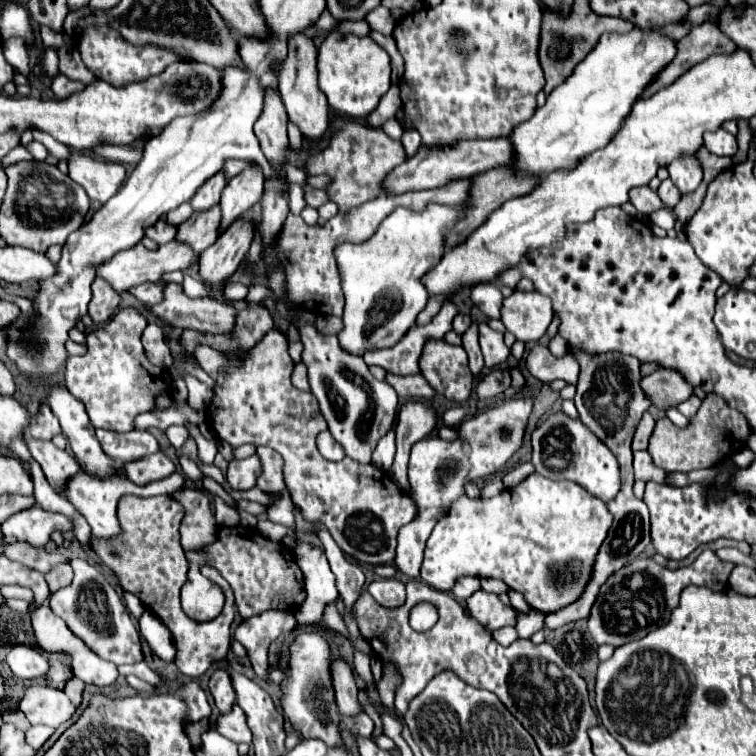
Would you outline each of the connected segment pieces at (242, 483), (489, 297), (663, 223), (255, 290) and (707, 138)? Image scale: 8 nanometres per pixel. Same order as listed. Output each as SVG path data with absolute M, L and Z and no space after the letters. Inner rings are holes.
M252 455L242 461L230 461L226 479L232 489L252 489L256 485L258 473L260 473L260 459Z
M482 283L482 287L470 289L472 303L490 319L500 319L502 309L502 293L496 283Z
M662 209L662 211L654 211L654 215L650 215L650 221L654 221L658 227L662 229L674 229L674 215L668 211L668 209Z
M254 283L254 285L250 285L250 293L248 293L246 301L250 301L250 303L262 303L264 305L266 297L274 297L274 293L266 285Z
M724 129L714 131L714 133L706 133L704 135L704 145L708 147L708 151L712 151L716 155L726 155L726 157L732 157L736 153L736 149L738 149L736 137L730 135Z

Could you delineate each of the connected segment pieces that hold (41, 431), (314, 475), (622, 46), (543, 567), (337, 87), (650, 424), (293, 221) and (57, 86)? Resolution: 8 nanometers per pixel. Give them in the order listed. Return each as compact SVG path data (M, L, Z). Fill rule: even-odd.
M42 403L38 413L32 417L28 433L34 439L46 439L46 441L50 441L54 435L60 433L60 423L58 423L58 419L54 417L54 413L50 411L50 407L46 403Z
M272 329L246 355L222 355L214 347L200 345L194 349L194 357L216 381L212 401L206 409L216 437L232 447L250 443L278 451L284 459L286 489L306 521L322 521L338 547L344 547L344 555L354 561L366 565L394 563L398 529L410 523L418 515L418 509L410 495L374 465L360 465L352 459L334 463L318 453L316 437L328 425L314 395L298 391L290 383L294 361L288 355L286 337ZM336 473L340 473L340 479L334 479Z
M636 25L630 33L604 33L570 79L548 95L546 105L538 107L532 119L516 125L510 133L510 141L516 147L514 169L528 175L572 169L584 155L606 147L622 127L622 119L630 115L630 107L674 55L676 41L660 25L650 29Z
M532 473L530 477L526 477L522 483L518 483L516 487L512 489L504 489L504 493L492 497L492 499L470 499L470 497L462 497L462 499L456 499L452 505L450 505L450 511L446 511L446 515L442 515L442 519L438 519L430 539L426 541L426 551L424 551L424 561L422 561L422 581L438 591L450 591L452 585L456 583L456 579L460 577L466 577L466 575L472 575L472 577L490 577L490 579L500 579L504 581L510 589L514 591L520 591L524 595L524 601L534 609L534 611L540 611L540 613L552 613L552 611L558 611L562 607L568 607L570 603L574 603L582 591L586 589L586 583L590 581L590 571L594 567L594 559L596 559L596 553L602 545L602 541L606 539L606 533L612 525L612 515L606 507L606 503L602 503L600 499L596 499L594 495L588 495L586 489L582 489L578 483L572 483L572 481L550 481L546 477L542 477L540 473Z
M330 33L320 49L318 49L318 87L326 95L326 101L330 109L348 115L348 117L366 117L370 115L376 107L380 97L388 91L390 87L390 57L388 53L374 43L370 37L356 37L356 35L340 35L340 33Z
M644 413L638 427L636 427L635 433L632 438L632 450L647 450L649 439L654 431L654 419L650 413Z
M458 179L454 183L446 183L446 187L436 187L434 191L408 191L406 195L382 195L374 201L368 201L348 213L348 223L338 213L334 219L330 219L326 225L310 227L302 221L300 215L288 215L286 223L282 225L282 235L278 235L278 247L276 256L278 263L286 274L286 293L288 297L297 303L297 297L304 297L306 305L320 307L318 313L322 315L334 315L342 317L344 313L345 299L340 287L340 275L334 259L334 247L338 243L364 243L368 241L378 225L396 209L396 207L408 207L414 211L422 211L428 203L442 203L442 205L458 205L466 203L470 195L470 179Z
M56 75L54 77L54 83L52 83L52 93L54 93L56 99L64 99L66 95L72 95L72 93L82 91L82 87L84 85L80 81L70 81L64 75Z

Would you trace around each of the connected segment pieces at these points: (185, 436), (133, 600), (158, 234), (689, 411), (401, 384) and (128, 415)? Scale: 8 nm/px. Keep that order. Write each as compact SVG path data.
M172 425L172 427L166 431L166 437L170 439L172 447L178 451L178 449L182 449L182 445L184 445L184 443L190 439L190 433L188 433L188 429L186 429L186 427Z
M126 593L126 595L124 595L124 599L126 599L126 607L128 607L128 611L138 619L138 617L142 615L142 611L144 611L144 605L140 603L140 599L138 599L138 597L134 597L132 593Z
M164 217L158 219L158 223L154 223L154 227L146 229L146 237L150 237L152 241L156 241L158 245L166 245L168 241L174 241L176 237L176 227L170 225Z
M692 395L688 401L684 401L682 405L678 405L678 411L680 411L682 415L686 415L688 419L692 419L692 417L696 415L696 411L698 411L700 403L702 403L702 401L700 401L696 395Z
M386 373L386 383L394 387L400 399L426 399L430 401L434 397L428 381L418 373L418 375L394 375Z
M122 307L116 311L116 315L90 329L88 337L86 337L86 355L82 357L70 357L66 361L66 389L80 399L86 405L86 413L90 415L90 421L94 427L102 427L102 429L112 429L118 433L126 433L130 429L134 429L134 417L146 411L152 411L156 407L156 397L160 393L174 393L174 379L170 375L168 369L156 369L154 365L150 365L150 361L146 359L144 347L142 347L142 333L148 325L148 319L144 317L144 313L136 307Z

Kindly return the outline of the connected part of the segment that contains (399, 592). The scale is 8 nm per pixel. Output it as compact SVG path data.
M378 579L378 581L370 583L368 591L382 607L394 609L394 607L402 607L406 601L404 585L400 585L400 581L396 581L396 579Z

